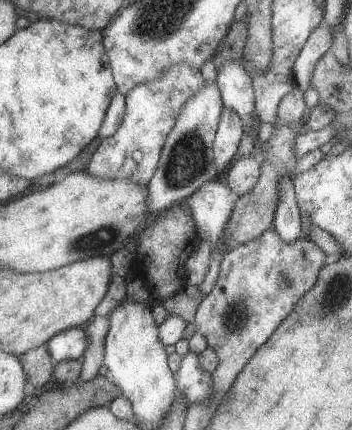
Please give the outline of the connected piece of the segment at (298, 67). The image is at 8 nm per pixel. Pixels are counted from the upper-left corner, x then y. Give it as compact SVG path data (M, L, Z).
M322 22L317 24L307 37L303 48L299 51L292 66L296 87L303 93L310 86L311 72L315 63L323 55L327 55L332 43L333 28Z

